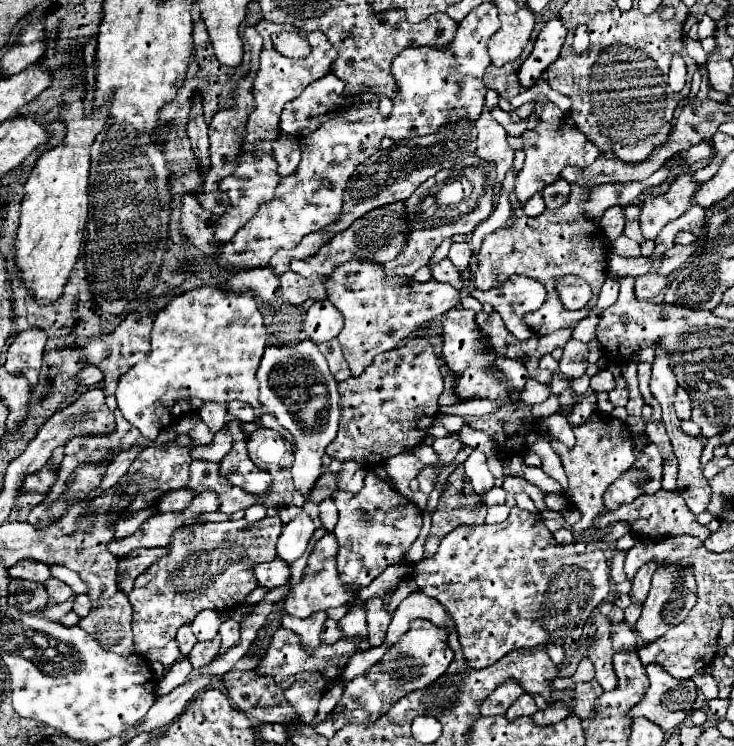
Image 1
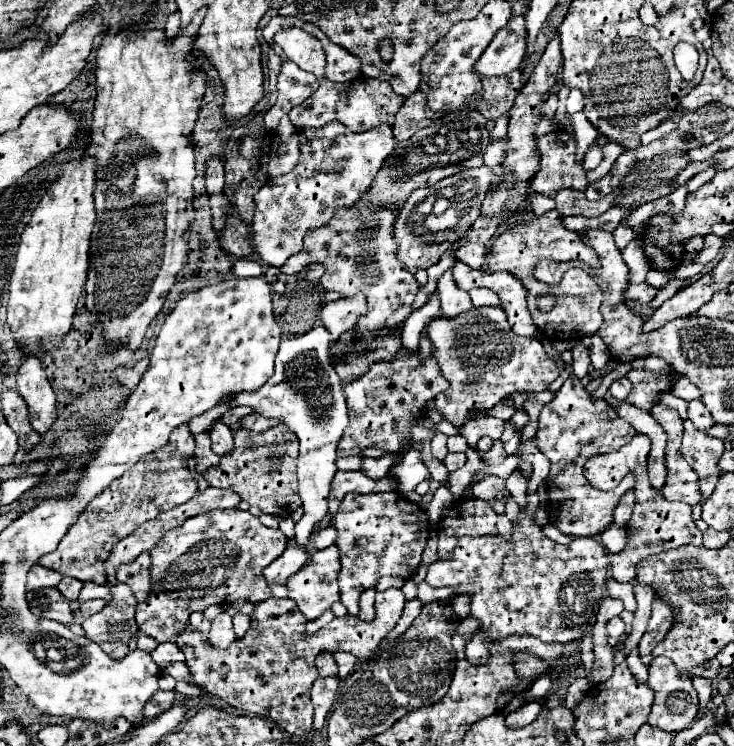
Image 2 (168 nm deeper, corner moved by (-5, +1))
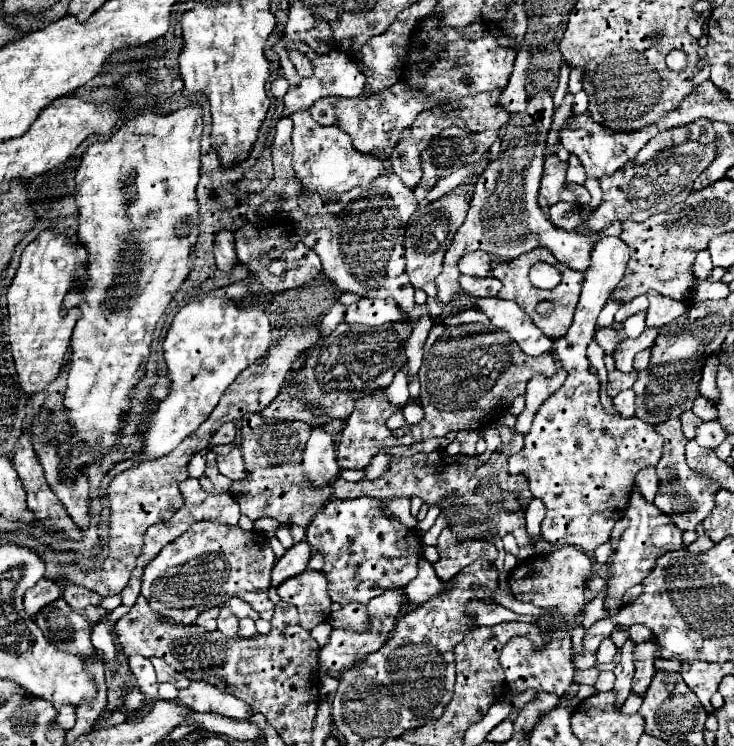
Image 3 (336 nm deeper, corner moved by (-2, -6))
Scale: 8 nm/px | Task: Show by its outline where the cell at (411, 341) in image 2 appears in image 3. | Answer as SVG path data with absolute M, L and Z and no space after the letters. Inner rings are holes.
M406 361L406 365L396 373L394 383L388 387L388 397L390 397L392 405L404 407L408 403L408 399L410 399L410 393L408 393L408 371L410 371L410 365Z

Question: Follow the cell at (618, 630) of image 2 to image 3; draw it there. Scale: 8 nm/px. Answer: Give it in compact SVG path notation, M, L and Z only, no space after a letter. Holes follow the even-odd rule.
M606 637L602 643L600 643L600 649L598 649L598 663L610 663L612 657L616 653L616 645L612 643L610 637Z

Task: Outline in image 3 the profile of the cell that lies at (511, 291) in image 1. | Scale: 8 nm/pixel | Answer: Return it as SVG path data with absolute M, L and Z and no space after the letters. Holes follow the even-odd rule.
M460 275L460 287L470 297L498 297L502 283L496 277L468 277Z

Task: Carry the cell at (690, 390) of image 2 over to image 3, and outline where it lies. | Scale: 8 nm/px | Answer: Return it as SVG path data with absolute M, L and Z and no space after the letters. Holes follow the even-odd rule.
M700 395L694 399L692 413L698 415L702 421L710 421L710 419L716 419L716 417L718 417L718 415L716 415L716 407L714 407L708 399L704 399L704 397L700 397Z

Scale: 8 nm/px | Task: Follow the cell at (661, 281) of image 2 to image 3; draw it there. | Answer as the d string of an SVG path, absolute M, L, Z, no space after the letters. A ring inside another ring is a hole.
M650 289L646 293L646 297L650 299L650 307L646 311L646 325L648 327L662 327L668 321L674 321L676 317L680 317L688 311L688 303L668 299L668 297L660 295L658 291Z

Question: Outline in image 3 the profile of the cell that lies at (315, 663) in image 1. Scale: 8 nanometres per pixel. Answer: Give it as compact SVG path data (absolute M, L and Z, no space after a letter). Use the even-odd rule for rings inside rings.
M332 499L326 503L314 521L306 529L306 541L312 549L324 555L324 573L328 577L328 595L332 601L340 605L348 605L352 601L368 603L374 595L392 589L404 589L418 573L418 557L422 557L422 537L416 529L408 529L398 519L384 513L386 507L380 499Z

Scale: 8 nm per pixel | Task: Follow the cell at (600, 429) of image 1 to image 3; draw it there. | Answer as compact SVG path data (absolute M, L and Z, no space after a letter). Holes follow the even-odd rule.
M602 237L596 243L596 247L592 251L592 267L584 275L580 301L574 311L574 323L568 329L568 335L554 341L554 355L560 359L562 369L568 371L568 377L566 377L564 385L554 395L550 395L538 409L530 433L524 437L524 449L508 459L510 473L526 473L532 495L540 497L546 505L546 517L542 521L542 539L546 539L558 547L576 545L588 553L592 553L598 545L602 545L604 541L610 539L614 523L620 517L624 517L624 509L628 505L632 485L634 485L632 483L634 475L642 467L656 465L660 461L662 445L664 445L664 437L660 433L656 433L654 425L650 425L636 416L630 418L612 417L612 415L604 413L604 409L600 407L600 397L598 397L600 379L598 379L598 375L592 375L588 371L590 363L586 359L586 347L594 339L596 319L598 319L604 303L608 301L610 293L624 277L628 259L630 259L630 249L622 239Z

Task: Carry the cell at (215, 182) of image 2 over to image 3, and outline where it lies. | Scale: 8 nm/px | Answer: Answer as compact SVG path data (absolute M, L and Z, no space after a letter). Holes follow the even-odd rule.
M222 229L216 233L214 239L214 257L216 257L216 265L222 271L230 271L238 259L236 259L236 251L234 251L234 235L228 229Z

